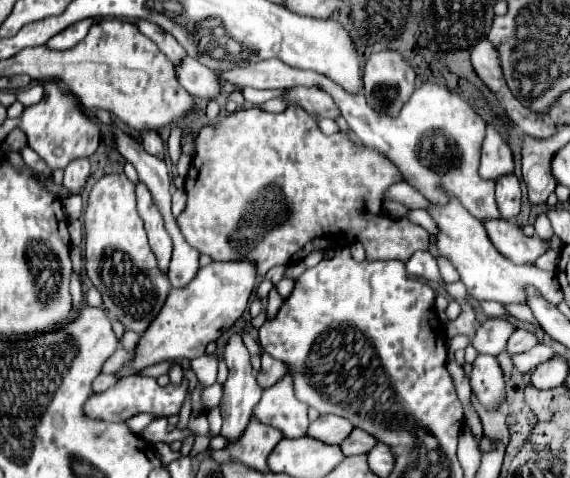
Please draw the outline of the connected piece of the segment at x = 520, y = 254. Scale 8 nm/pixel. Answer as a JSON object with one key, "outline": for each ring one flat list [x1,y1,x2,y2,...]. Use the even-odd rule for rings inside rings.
{"outline":[[505,219,485,221,485,229,497,251,519,265,535,263,539,255,543,255,549,247,553,247,553,243,543,243,539,239,527,237,515,223]]}

